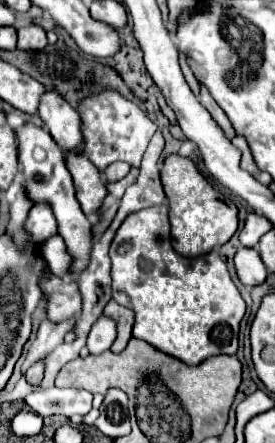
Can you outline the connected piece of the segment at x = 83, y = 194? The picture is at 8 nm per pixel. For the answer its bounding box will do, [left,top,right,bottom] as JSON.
[65,155,107,217]

